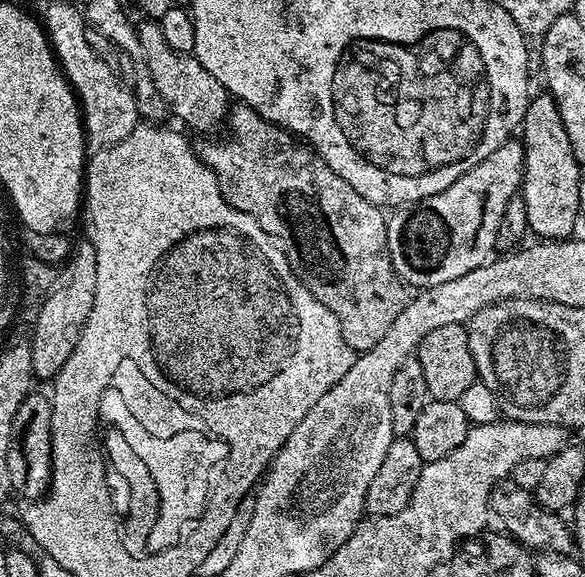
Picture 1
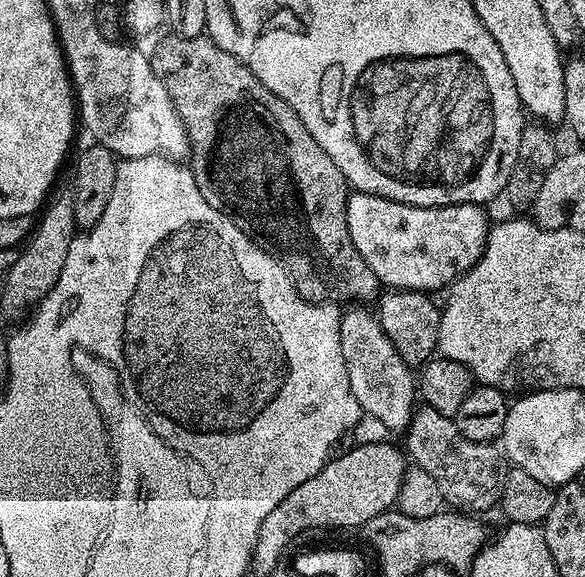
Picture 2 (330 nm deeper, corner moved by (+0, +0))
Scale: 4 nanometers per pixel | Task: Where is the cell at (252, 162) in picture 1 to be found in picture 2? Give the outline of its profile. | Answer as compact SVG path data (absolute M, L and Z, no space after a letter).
M168 34L168 37L153 52L150 52L150 59L152 72L162 82L162 86L166 86L166 94L170 94L170 98L174 102L174 110L178 110L178 118L182 120L184 132L188 136L188 151L190 161L192 160L190 171L196 180L198 190L202 190L202 198L206 198L206 202L210 202L210 206L214 206L214 210L218 210L223 216L229 216L237 224L239 230L242 230L242 234L249 236L259 248L269 252L284 267L286 274L296 287L296 293L304 300L311 300L314 304L341 302L340 300L366 302L362 300L373 299L372 301L375 301L382 288L380 279L376 277L374 270L370 270L370 266L366 266L366 258L362 258L362 254L358 254L354 242L350 242L350 230L346 226L346 206L350 195L350 185L344 179L342 170L338 170L338 166L334 166L330 154L326 154L326 150L322 150L322 146L318 146L318 142L314 142L314 134L310 134L310 130L306 130L302 118L298 118L295 110L282 98L278 98L278 94L274 94L269 88L262 86L262 82L258 82L254 73L237 56L226 54L226 50L222 50L222 46L215 44L212 37L207 34L194 38Z

